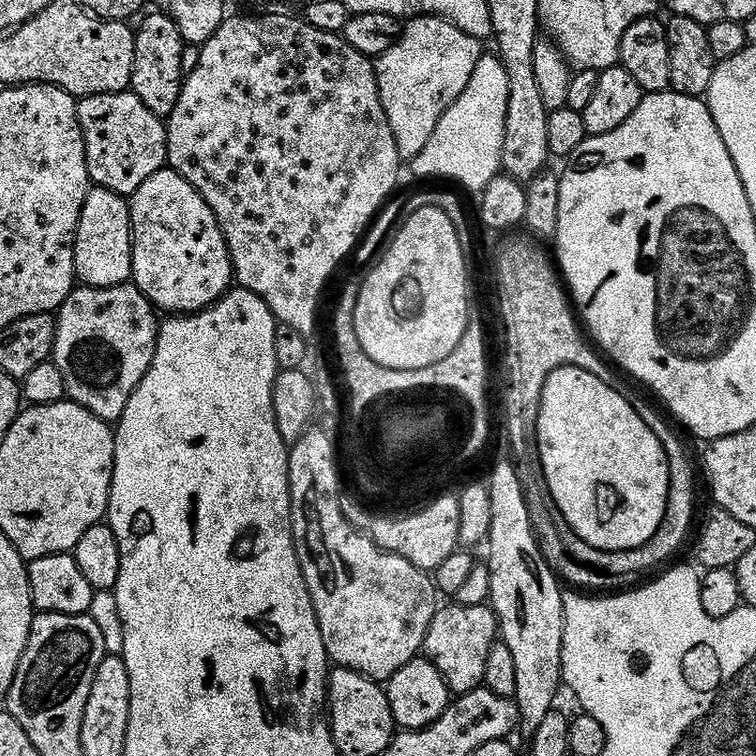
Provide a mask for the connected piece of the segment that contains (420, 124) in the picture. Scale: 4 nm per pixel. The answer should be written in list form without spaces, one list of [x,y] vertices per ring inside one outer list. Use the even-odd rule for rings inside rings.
[[[440,14],[413,16],[405,24],[408,25],[404,33],[402,28],[394,42],[375,57],[374,63],[382,110],[386,110],[401,157],[412,162],[430,142],[449,106],[466,90],[482,49],[477,37],[463,32],[455,22]]]

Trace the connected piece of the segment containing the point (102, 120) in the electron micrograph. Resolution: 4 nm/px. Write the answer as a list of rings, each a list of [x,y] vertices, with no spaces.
[[[135,92],[85,96],[79,101],[78,111],[86,146],[88,178],[95,187],[130,198],[146,178],[158,174],[168,164],[165,121],[150,111]]]

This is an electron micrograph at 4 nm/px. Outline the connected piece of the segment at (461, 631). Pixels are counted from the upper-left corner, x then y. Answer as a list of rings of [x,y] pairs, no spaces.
[[[456,602],[448,603],[450,605],[444,607],[437,616],[435,613],[435,615],[429,619],[428,627],[422,637],[422,648],[423,651],[426,650],[429,652],[425,653],[431,657],[432,665],[444,675],[445,680],[448,681],[449,689],[454,691],[457,695],[462,695],[476,688],[483,681],[484,672],[486,670],[485,661],[492,647],[490,636],[493,632],[494,620],[491,611],[484,606],[484,609],[480,606],[468,608],[452,603]]]

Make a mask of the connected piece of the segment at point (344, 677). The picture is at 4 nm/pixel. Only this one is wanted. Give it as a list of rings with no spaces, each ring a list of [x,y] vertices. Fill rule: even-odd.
[[[343,666],[333,667],[332,677],[328,680],[328,716],[332,719],[332,740],[340,752],[364,752],[376,743],[383,741],[393,727],[392,707],[388,701],[388,693],[383,687],[375,684],[375,679],[361,674],[359,671]]]

